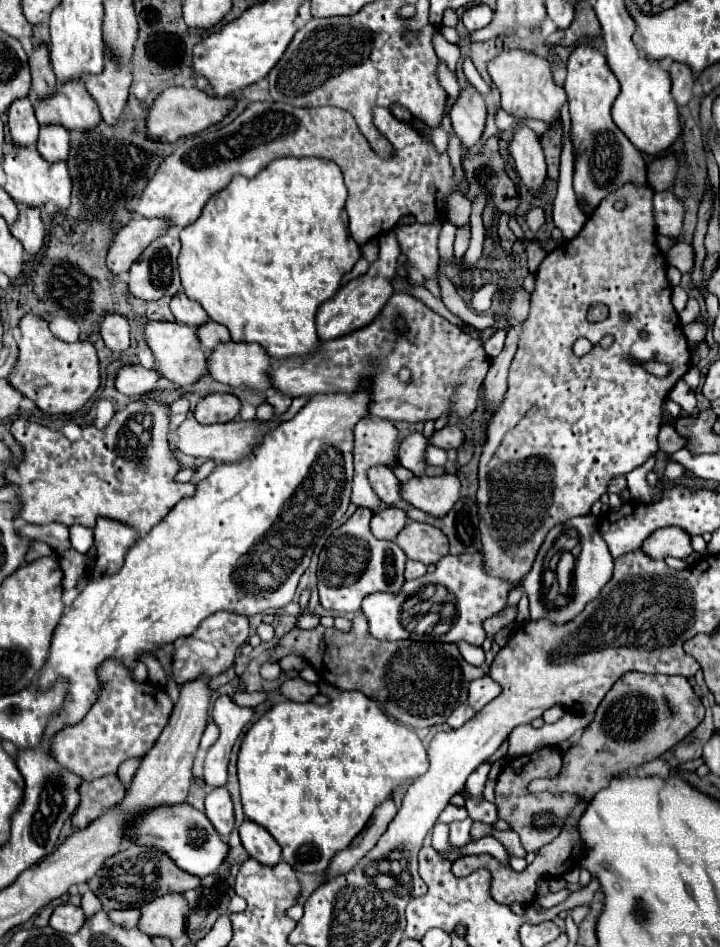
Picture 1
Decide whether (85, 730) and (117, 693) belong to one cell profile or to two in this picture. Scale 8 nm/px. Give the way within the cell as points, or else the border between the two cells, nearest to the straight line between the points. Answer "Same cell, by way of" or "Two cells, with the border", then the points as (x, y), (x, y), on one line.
Same cell, by way of (105, 740)

